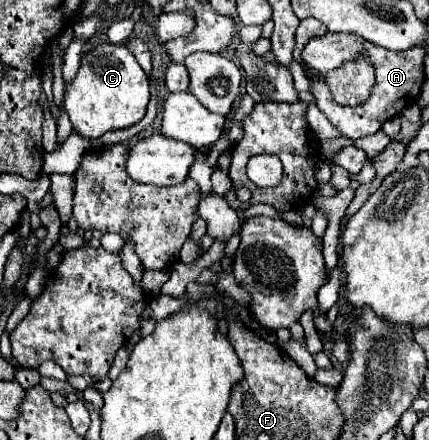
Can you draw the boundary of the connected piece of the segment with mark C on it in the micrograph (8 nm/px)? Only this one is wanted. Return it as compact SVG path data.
M103 43L91 49L83 59L73 83L65 89L65 111L73 123L73 129L87 137L97 139L107 131L125 129L145 117L149 103L149 77L135 61L135 55L123 45Z

